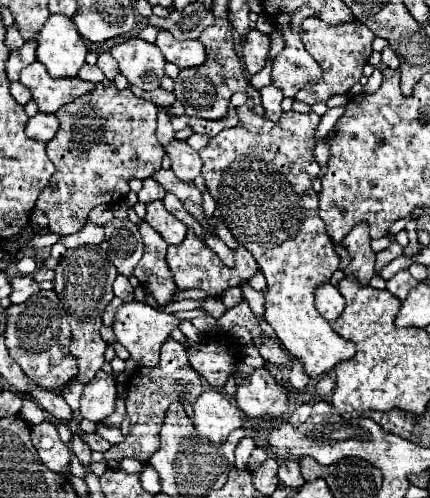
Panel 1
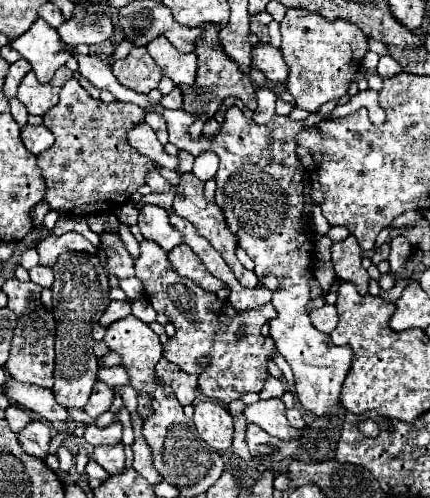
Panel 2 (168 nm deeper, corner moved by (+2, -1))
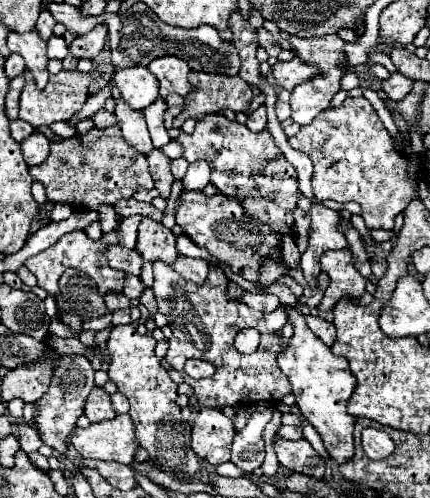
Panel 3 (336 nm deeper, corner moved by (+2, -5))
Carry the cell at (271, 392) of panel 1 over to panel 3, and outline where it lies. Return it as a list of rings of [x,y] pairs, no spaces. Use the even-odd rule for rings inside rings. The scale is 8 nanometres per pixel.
[[[275,439],[275,453],[285,469],[315,479],[323,479],[325,461],[315,453],[315,449],[309,445],[307,439],[299,439],[299,441]]]

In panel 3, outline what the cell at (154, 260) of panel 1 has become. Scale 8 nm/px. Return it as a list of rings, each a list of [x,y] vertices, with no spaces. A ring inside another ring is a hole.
[[[153,263],[155,285],[153,293],[157,297],[159,311],[167,315],[173,337],[169,339],[169,351],[165,355],[167,365],[177,369],[185,383],[189,383],[203,407],[225,407],[225,405],[249,405],[257,401],[279,403],[291,393],[289,379],[277,367],[277,357],[289,345],[287,339],[279,337],[283,325],[287,323],[287,313],[283,309],[263,313],[247,307],[241,299],[231,299],[227,295],[229,279],[221,267],[211,267],[203,285],[195,285],[181,277],[165,263]],[[243,329],[257,329],[261,333],[259,349],[251,355],[241,355],[233,347],[233,339]],[[187,359],[203,359],[215,365],[215,375],[209,379],[193,379],[183,367]]]

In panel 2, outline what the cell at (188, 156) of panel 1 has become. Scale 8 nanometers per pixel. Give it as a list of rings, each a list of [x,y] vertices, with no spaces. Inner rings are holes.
[[[147,123],[137,125],[137,127],[133,127],[133,129],[129,131],[129,143],[131,143],[137,151],[145,153],[151,161],[155,161],[155,163],[161,165],[161,167],[177,169],[177,165],[179,165],[179,159],[177,159],[177,157],[165,153],[163,145],[159,143],[159,139],[155,137],[153,129],[151,129]]]

